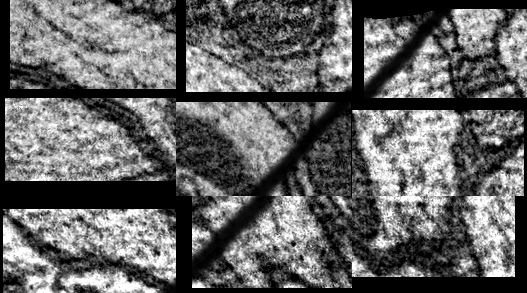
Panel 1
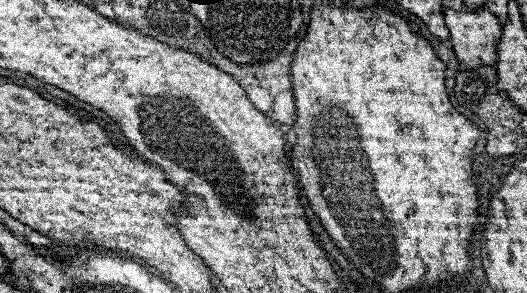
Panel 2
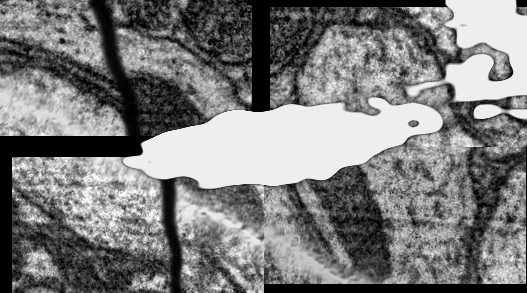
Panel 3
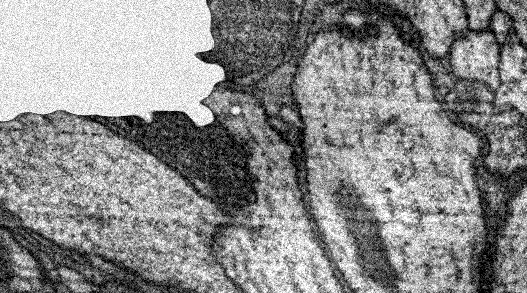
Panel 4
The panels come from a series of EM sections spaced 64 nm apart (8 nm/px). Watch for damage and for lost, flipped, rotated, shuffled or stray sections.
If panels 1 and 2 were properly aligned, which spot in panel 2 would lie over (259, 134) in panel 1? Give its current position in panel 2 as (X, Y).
(235, 117)

